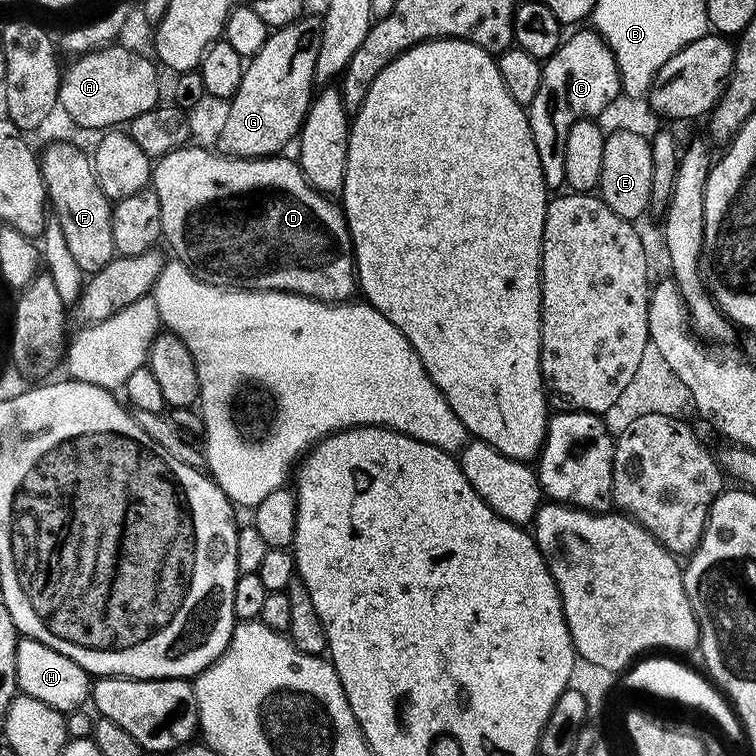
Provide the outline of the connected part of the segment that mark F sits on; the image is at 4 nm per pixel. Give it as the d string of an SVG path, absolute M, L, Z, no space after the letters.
M52 144L38 156L48 202L54 219L62 226L67 249L84 274L102 270L116 255L114 230L112 229L113 201L102 194L98 178L94 174L92 157L87 151L72 144Z

